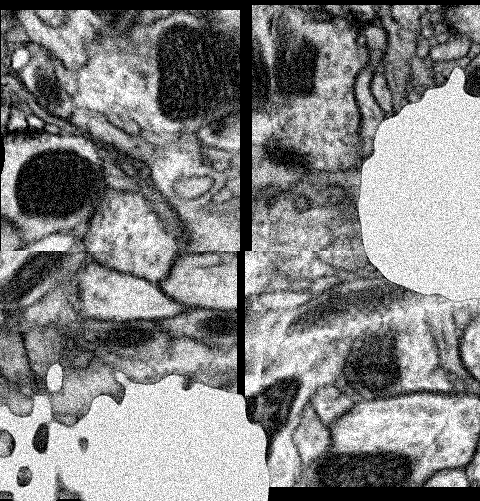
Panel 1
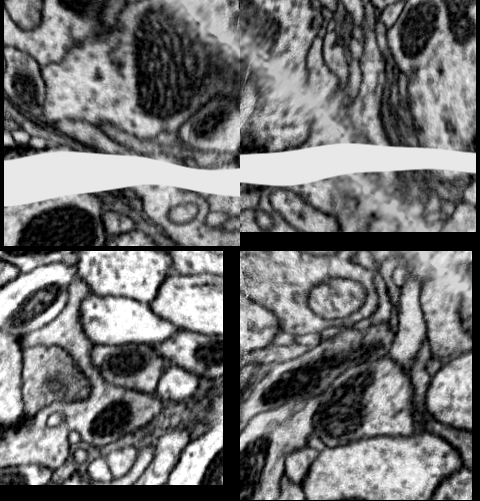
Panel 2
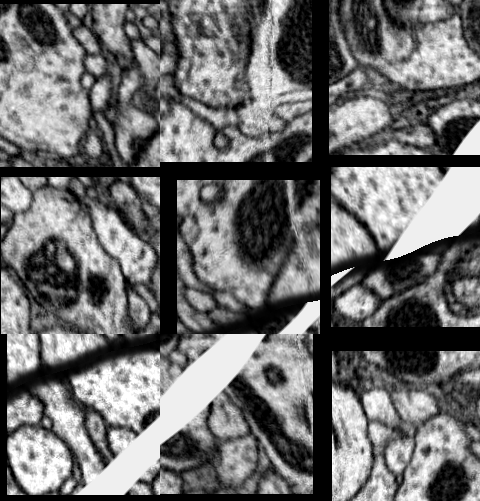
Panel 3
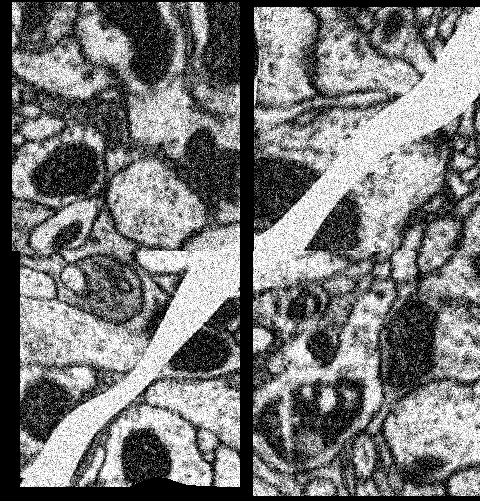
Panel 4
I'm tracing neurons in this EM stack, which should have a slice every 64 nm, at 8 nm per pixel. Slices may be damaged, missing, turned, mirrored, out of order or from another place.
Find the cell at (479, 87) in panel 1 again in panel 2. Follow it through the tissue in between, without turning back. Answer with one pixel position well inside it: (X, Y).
(453, 33)

